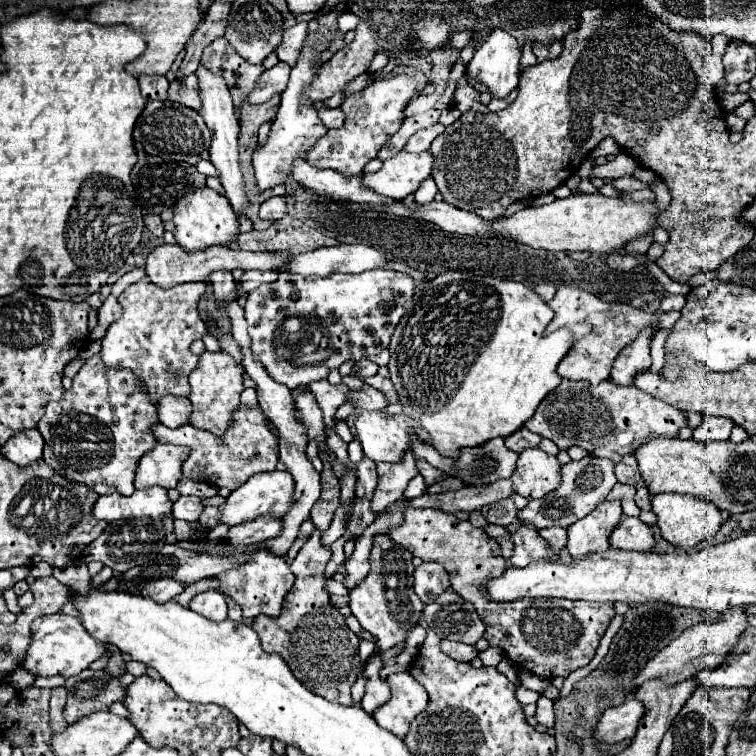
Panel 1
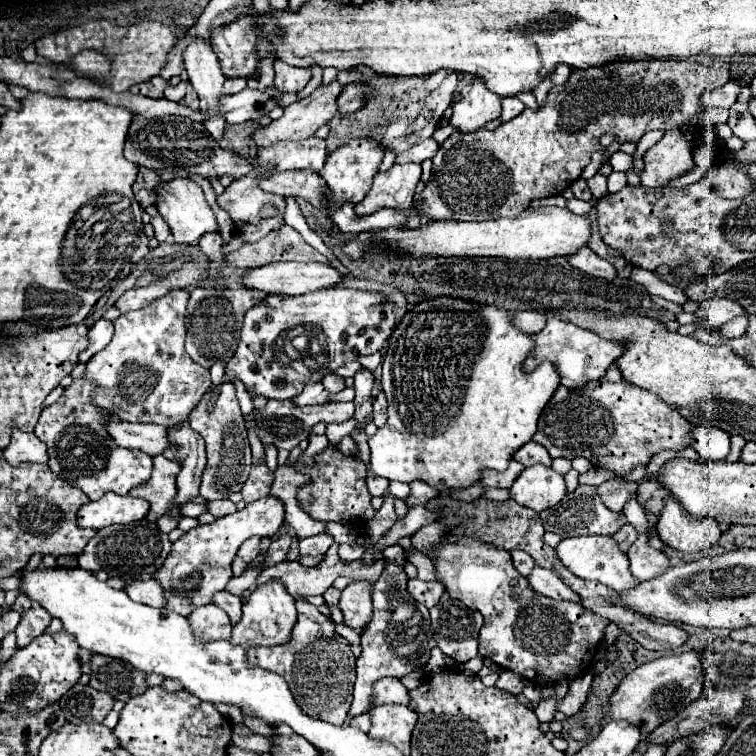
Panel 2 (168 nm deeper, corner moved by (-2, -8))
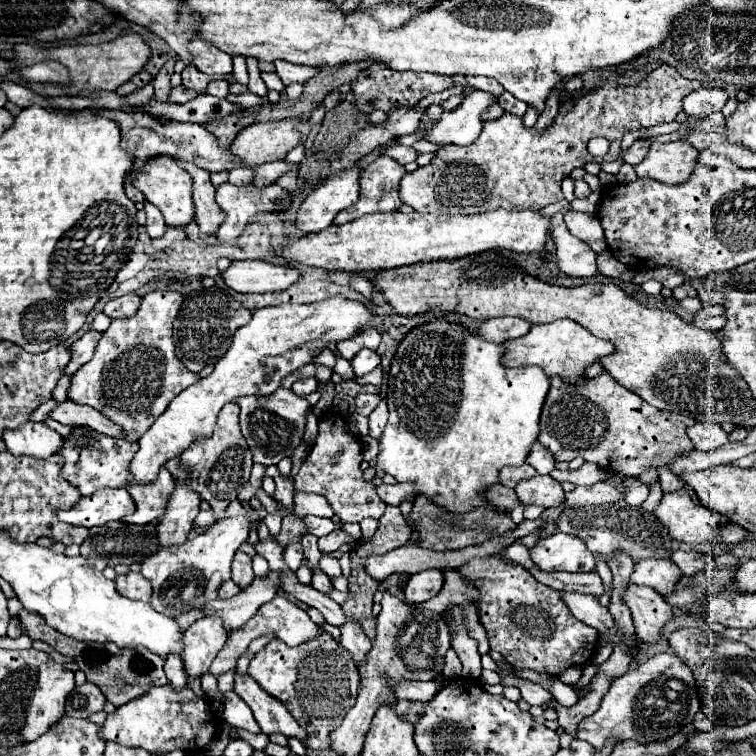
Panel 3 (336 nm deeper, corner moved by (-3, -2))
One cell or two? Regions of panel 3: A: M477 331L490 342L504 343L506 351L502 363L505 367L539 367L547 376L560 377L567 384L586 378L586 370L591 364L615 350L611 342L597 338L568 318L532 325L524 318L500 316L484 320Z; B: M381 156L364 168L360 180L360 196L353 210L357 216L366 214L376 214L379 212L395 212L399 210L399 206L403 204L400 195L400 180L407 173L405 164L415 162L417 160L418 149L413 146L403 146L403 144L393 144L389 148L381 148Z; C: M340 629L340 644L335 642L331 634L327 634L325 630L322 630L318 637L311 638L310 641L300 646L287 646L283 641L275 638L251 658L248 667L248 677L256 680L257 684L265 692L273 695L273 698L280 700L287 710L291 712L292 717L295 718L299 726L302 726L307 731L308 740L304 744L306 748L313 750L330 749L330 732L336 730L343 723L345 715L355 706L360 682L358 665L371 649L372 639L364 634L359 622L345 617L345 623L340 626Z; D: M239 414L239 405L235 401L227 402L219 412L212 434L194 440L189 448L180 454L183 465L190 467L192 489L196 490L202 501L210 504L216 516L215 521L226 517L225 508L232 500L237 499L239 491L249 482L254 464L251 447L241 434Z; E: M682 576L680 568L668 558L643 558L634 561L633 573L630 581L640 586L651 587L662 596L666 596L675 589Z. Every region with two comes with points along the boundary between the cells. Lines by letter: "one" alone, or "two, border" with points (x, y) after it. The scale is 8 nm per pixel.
A: two, border (532, 325), (527, 333), (519, 337), (507, 339), (504, 343)
B: two, border (382, 155), (385, 154), (392, 157), (404, 165)
C: two, border (340, 643), (350, 654), (357, 665)
D: one
E: one

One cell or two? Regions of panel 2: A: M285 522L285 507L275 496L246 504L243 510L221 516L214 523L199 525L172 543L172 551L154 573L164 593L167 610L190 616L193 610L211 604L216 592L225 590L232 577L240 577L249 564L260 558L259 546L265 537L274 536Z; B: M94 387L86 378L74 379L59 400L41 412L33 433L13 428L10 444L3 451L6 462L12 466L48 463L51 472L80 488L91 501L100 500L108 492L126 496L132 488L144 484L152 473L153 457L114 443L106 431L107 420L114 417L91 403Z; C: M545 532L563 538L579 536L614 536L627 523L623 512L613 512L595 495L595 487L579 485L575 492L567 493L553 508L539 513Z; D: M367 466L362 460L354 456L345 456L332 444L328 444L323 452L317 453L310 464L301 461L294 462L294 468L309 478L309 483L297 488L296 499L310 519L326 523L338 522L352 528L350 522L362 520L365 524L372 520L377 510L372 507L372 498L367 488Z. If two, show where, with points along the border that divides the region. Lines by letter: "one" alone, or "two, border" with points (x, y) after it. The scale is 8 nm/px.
A: two, border (262, 539), (257, 535), (249, 537), (237, 549), (230, 567), (233, 576)
B: two, border (33, 433), (45, 444), (48, 456), (47, 462)
C: one
D: one

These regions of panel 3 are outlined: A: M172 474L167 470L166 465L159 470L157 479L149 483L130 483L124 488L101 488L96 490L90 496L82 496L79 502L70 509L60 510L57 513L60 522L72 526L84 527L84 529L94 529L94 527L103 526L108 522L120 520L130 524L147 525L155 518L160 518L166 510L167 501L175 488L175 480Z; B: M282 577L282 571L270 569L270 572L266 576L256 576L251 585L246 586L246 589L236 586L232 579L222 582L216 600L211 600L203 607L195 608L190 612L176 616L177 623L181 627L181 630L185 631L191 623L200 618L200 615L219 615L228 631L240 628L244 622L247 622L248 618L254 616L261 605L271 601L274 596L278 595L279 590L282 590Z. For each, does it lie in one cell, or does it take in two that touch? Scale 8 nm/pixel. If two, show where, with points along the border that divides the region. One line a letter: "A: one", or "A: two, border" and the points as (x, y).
A: two, border (126, 487), (129, 497), (134, 502), (135, 509), (122, 520)
B: two, border (242, 589), (233, 597), (217, 597)

